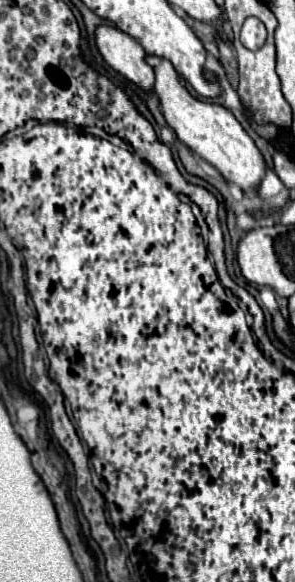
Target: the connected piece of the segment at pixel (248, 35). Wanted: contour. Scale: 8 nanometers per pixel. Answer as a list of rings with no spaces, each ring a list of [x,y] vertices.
[[[247,18],[241,28],[241,44],[249,50],[259,50],[267,38],[267,30],[261,20]]]

